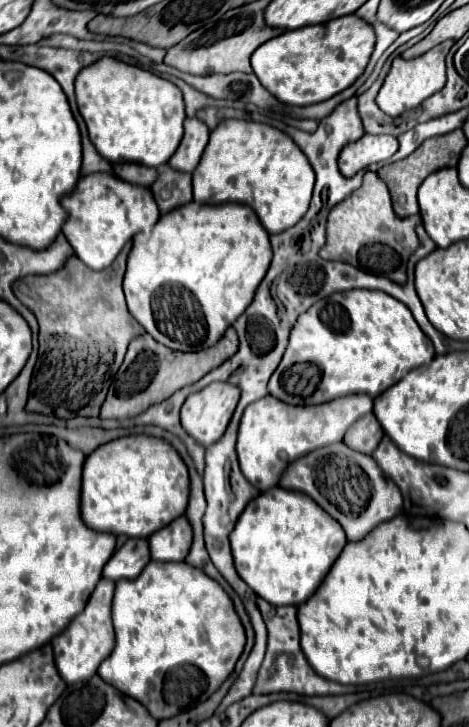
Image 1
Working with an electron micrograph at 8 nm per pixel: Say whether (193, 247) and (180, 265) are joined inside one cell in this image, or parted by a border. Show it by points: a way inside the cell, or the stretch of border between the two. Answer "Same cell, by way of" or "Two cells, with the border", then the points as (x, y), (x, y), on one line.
Same cell, by way of (185, 257)

